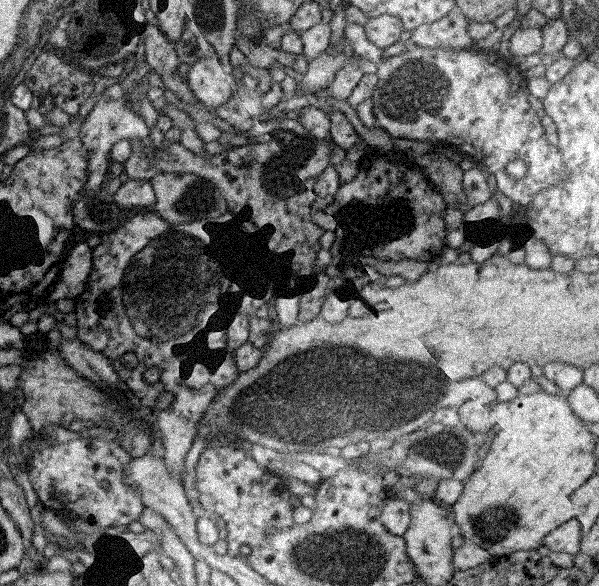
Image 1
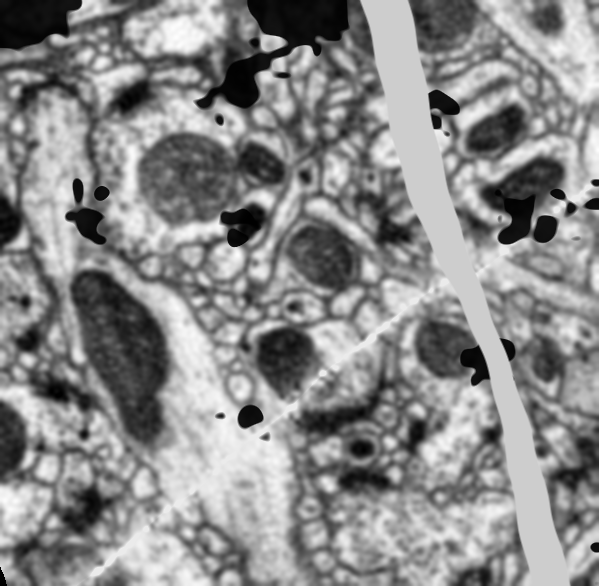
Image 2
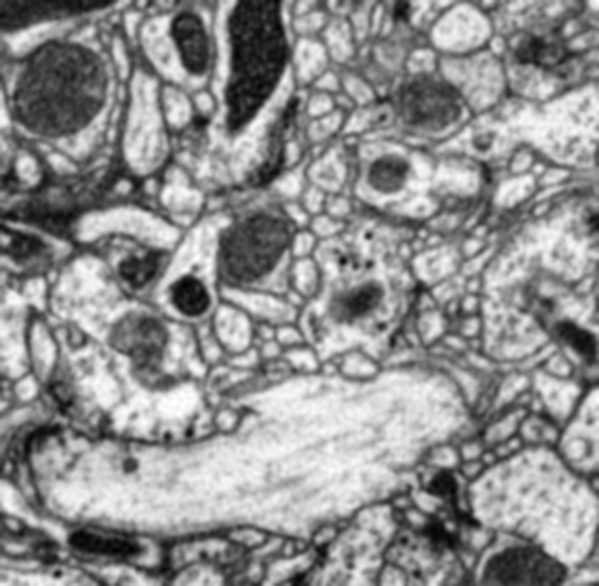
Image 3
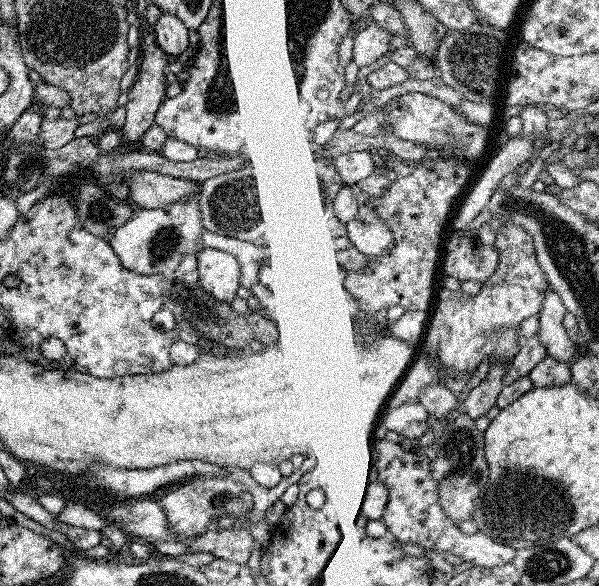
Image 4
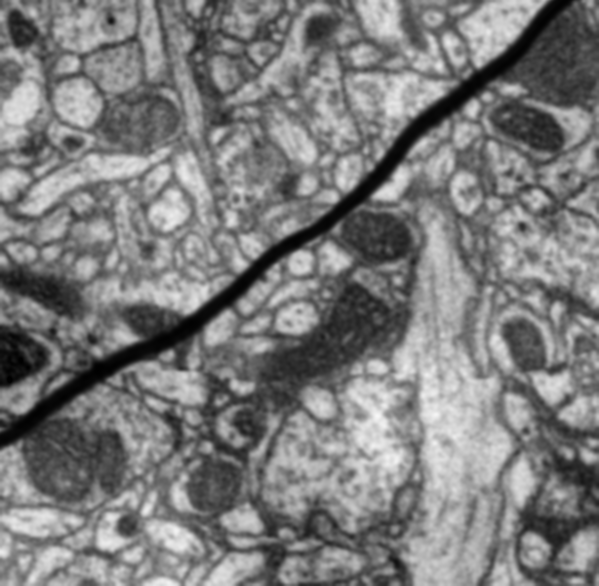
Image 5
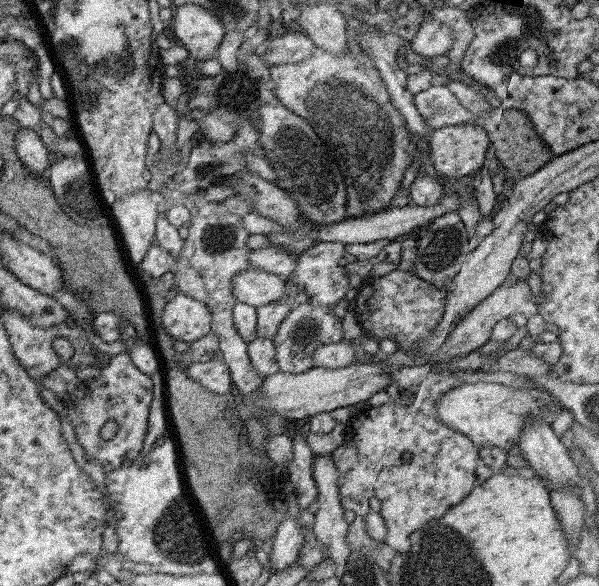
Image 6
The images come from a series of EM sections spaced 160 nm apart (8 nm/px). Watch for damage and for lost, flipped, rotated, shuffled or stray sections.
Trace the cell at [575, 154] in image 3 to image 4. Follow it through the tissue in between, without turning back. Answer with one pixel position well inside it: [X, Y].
[530, 78]

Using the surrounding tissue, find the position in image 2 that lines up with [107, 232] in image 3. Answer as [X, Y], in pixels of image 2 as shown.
[272, 111]

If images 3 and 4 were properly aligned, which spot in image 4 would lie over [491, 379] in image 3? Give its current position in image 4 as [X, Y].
[503, 327]

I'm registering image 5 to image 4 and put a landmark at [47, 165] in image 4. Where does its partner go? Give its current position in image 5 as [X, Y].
[203, 469]

